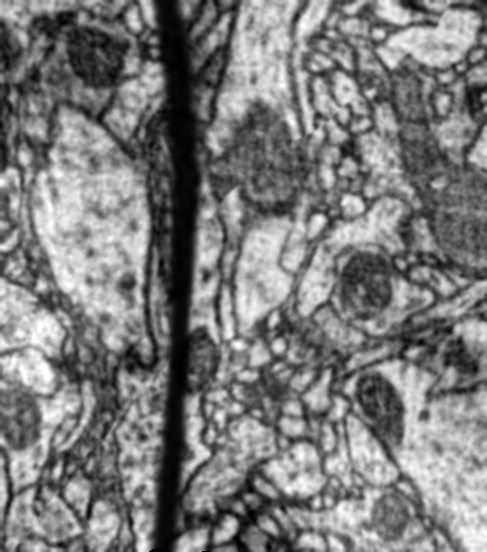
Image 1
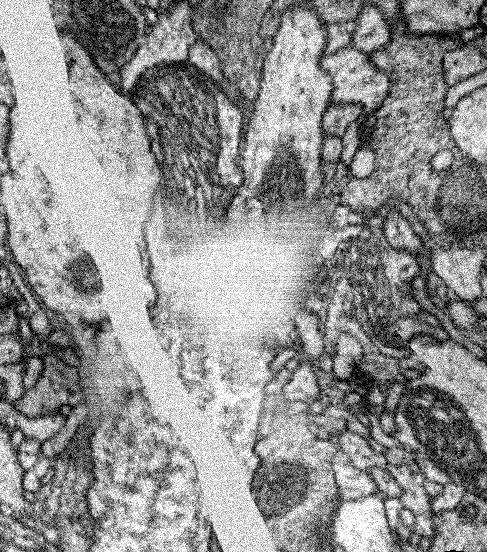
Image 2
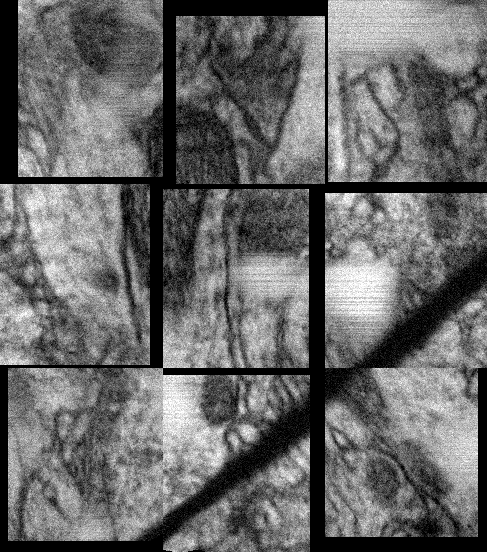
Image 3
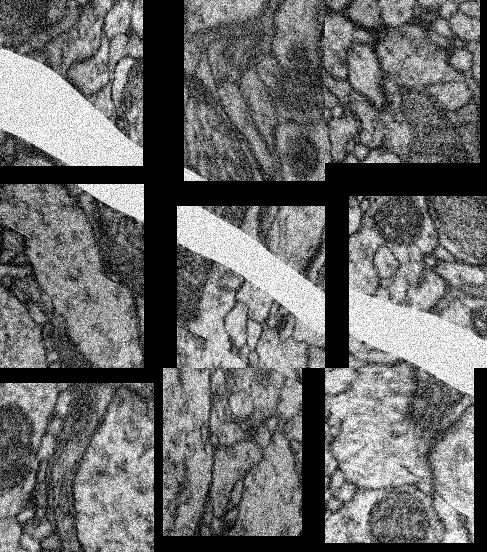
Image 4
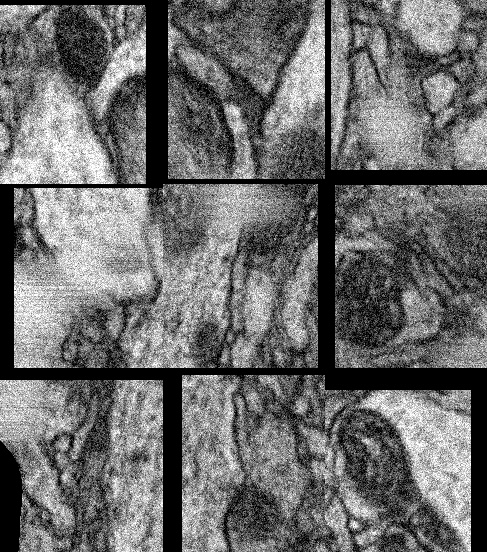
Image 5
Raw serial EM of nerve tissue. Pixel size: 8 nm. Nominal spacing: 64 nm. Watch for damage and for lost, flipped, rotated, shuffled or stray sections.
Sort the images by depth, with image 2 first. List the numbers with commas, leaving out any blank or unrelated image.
2, 5, 3, 1, 4

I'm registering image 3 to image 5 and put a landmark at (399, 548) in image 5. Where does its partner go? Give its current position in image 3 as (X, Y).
(389, 479)

